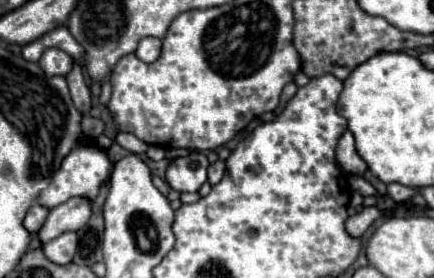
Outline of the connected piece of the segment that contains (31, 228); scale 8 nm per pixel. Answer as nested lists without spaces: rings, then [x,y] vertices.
[[[33,204],[33,206],[29,208],[25,220],[23,220],[25,230],[31,232],[31,234],[35,234],[35,232],[41,228],[41,224],[45,222],[45,216],[47,216],[47,214],[49,214],[49,210],[45,210],[45,208],[39,206],[39,204]]]

